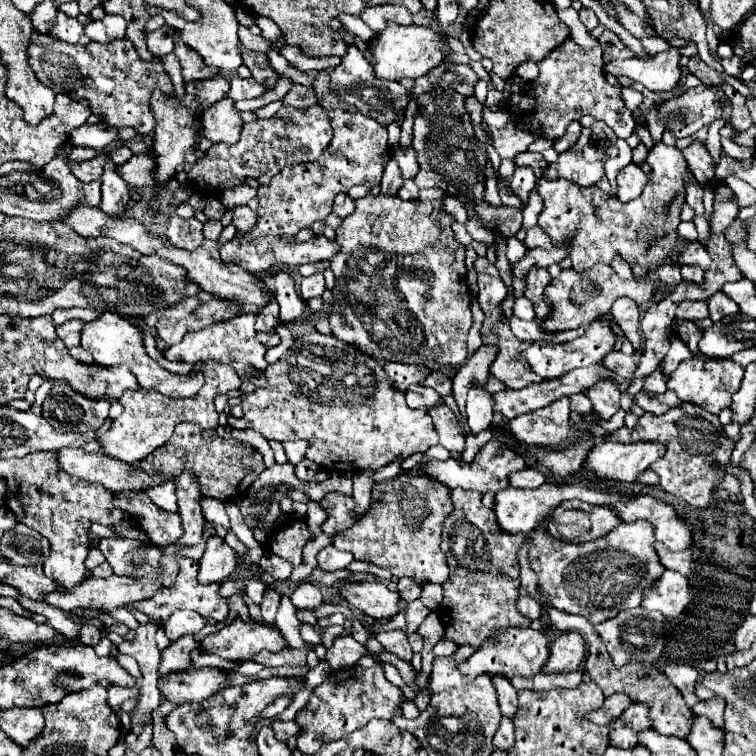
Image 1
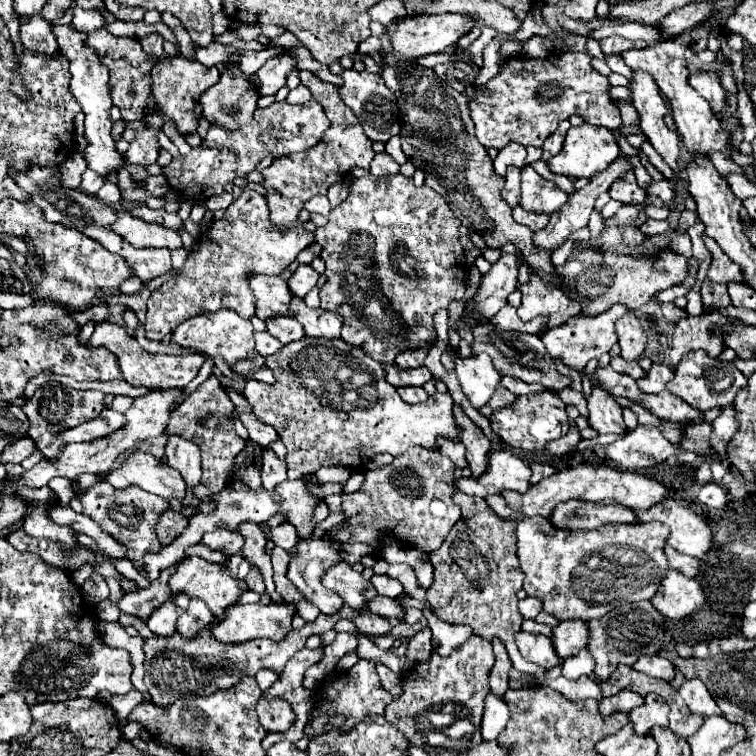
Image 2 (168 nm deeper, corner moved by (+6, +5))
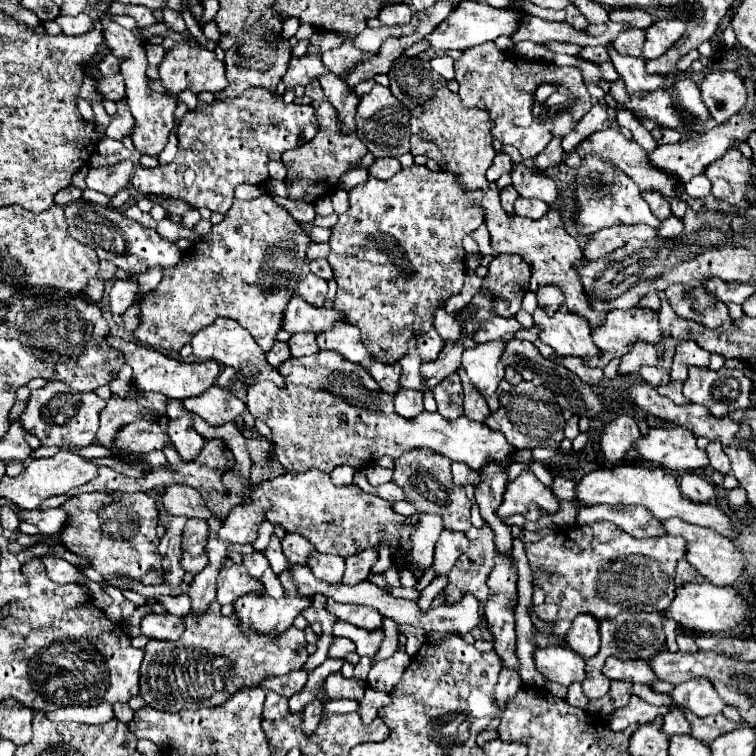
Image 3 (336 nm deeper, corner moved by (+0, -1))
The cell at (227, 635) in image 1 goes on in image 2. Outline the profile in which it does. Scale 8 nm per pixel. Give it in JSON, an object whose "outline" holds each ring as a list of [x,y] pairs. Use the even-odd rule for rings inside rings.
{"outline":[[[272,603],[270,607],[254,605],[230,605],[226,617],[212,629],[212,635],[222,643],[244,643],[266,637],[280,641],[292,629],[290,621],[296,607],[290,603]]]}

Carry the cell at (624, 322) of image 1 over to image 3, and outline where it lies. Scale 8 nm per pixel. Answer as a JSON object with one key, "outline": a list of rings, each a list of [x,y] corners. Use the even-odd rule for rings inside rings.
{"outline":[[[636,343],[636,347],[632,347],[632,351],[622,357],[618,373],[632,375],[638,373],[644,365],[656,365],[656,363],[658,363],[656,347],[648,347],[648,343]]]}

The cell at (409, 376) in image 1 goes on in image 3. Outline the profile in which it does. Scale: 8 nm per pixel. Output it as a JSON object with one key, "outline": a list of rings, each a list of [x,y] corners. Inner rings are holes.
{"outline":[[[430,329],[420,335],[418,339],[418,351],[422,361],[432,361],[438,357],[438,353],[444,349],[444,339],[436,333],[436,329]]]}

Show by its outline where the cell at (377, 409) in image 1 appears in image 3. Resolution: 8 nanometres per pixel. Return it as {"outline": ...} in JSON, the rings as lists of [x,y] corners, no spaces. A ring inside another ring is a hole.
{"outline":[[[318,351],[316,355],[300,357],[300,359],[288,359],[278,367],[280,375],[284,377],[286,385],[282,389],[270,387],[266,383],[250,385],[248,389],[248,411],[262,419],[270,431],[274,441],[274,451],[280,463],[288,467],[288,471],[308,471],[308,469],[320,469],[324,473],[330,473],[336,465],[352,465],[354,469],[362,469],[372,465],[376,459],[388,455],[392,459],[398,459],[404,451],[416,449],[416,447],[430,447],[434,451],[440,451],[442,455],[448,455],[452,461],[462,461],[474,471],[480,471],[486,463],[496,463],[502,471],[512,463],[514,449],[510,443],[506,443],[504,435],[500,431],[490,429],[484,423],[470,421],[468,417],[458,417],[454,421],[444,419],[440,413],[420,413],[416,419],[404,419],[396,415],[392,395],[386,395],[376,387],[376,381],[364,371],[362,365],[348,363],[346,359],[340,359],[334,351]]]}

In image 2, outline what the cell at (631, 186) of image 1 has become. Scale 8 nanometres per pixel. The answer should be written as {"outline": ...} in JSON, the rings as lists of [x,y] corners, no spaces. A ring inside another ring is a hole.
{"outline":[[[632,171],[624,173],[624,177],[618,177],[610,187],[610,197],[626,203],[626,205],[640,205],[646,199],[646,191],[636,183],[636,177]]]}

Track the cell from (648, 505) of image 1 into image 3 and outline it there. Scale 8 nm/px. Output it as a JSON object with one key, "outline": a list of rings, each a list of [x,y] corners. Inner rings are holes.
{"outline":[[[668,519],[664,521],[664,527],[668,533],[672,535],[680,535],[688,541],[688,555],[686,561],[700,573],[704,575],[710,583],[718,585],[718,587],[728,587],[732,585],[744,571],[744,555],[734,547],[734,543],[730,539],[726,539],[724,535],[698,527],[698,525],[690,525],[682,519]]]}

